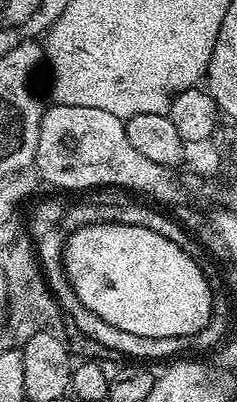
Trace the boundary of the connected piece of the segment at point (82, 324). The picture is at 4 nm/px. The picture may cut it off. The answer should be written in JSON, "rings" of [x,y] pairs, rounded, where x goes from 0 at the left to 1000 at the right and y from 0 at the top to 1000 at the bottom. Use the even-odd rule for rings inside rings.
{"rings":[[[177,624],[165,637],[173,672],[190,679],[190,704],[207,709],[207,724],[224,729],[224,741],[241,749],[245,766],[278,794],[308,799],[308,811],[359,841],[380,841],[409,861],[430,861],[443,871],[464,871],[477,881],[515,881],[527,891],[599,891],[612,900],[679,900],[743,893],[785,878],[785,843],[772,841],[658,841],[654,836],[570,836],[570,826],[519,826],[519,816],[485,816],[485,806],[451,806],[422,786],[401,786],[333,736],[300,716],[287,687],[274,684],[274,664],[262,652],[262,629]]]}

